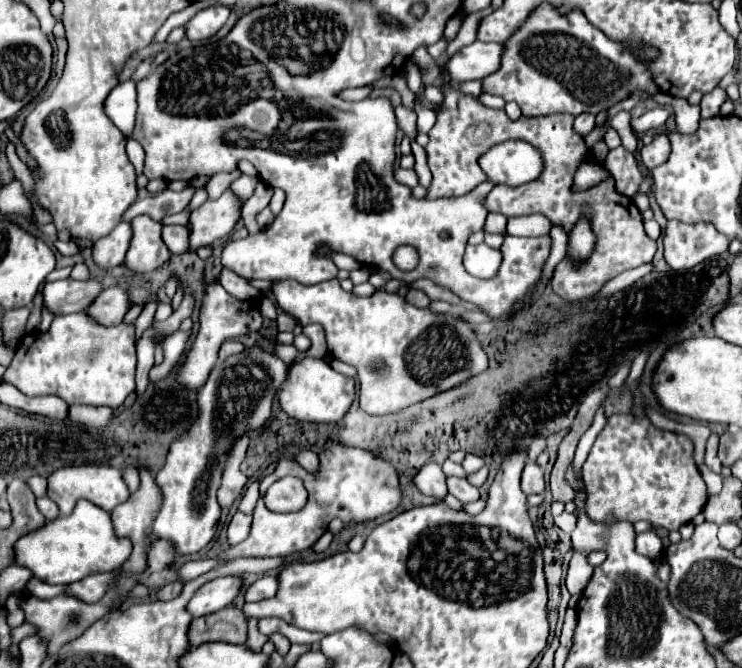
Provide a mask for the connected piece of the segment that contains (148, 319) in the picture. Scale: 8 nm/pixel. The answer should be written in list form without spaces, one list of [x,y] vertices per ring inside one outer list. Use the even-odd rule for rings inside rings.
[[[150,301],[146,307],[144,307],[144,311],[140,313],[140,317],[136,319],[136,335],[140,337],[142,333],[144,333],[144,329],[154,321],[154,313],[156,313],[156,307],[158,307],[158,301]]]

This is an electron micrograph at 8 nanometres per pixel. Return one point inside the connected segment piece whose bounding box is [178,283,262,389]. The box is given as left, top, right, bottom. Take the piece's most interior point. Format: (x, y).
(222, 316)

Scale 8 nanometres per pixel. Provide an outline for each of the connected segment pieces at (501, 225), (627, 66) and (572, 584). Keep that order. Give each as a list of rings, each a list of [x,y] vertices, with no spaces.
[[[488,213],[486,217],[486,225],[484,225],[484,231],[486,233],[504,233],[506,231],[506,215],[502,213]]]
[[[540,5],[528,19],[528,23],[514,33],[506,41],[506,49],[502,55],[502,67],[484,79],[486,93],[494,93],[504,97],[504,101],[516,101],[526,117],[538,115],[552,115],[552,113],[592,113],[598,115],[600,111],[608,111],[612,105],[628,99],[634,91],[642,91],[648,97],[660,93],[650,63],[658,57],[658,49],[650,45],[640,45],[638,49],[628,49],[622,43],[614,43],[608,39],[598,27],[594,27],[586,17],[578,11],[570,15],[560,15],[552,5]]]
[[[574,551],[570,565],[568,565],[568,573],[566,573],[566,587],[570,591],[570,595],[580,595],[582,589],[588,585],[590,577],[592,577],[594,567],[588,563],[588,553],[584,551]]]

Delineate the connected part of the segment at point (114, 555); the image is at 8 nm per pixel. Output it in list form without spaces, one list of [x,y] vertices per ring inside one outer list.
[[[82,499],[70,517],[58,517],[52,523],[48,521],[42,529],[18,539],[14,549],[16,565],[28,567],[40,581],[50,585],[70,585],[88,575],[120,569],[132,553],[132,543],[128,537],[118,537],[114,533],[108,511]]]

